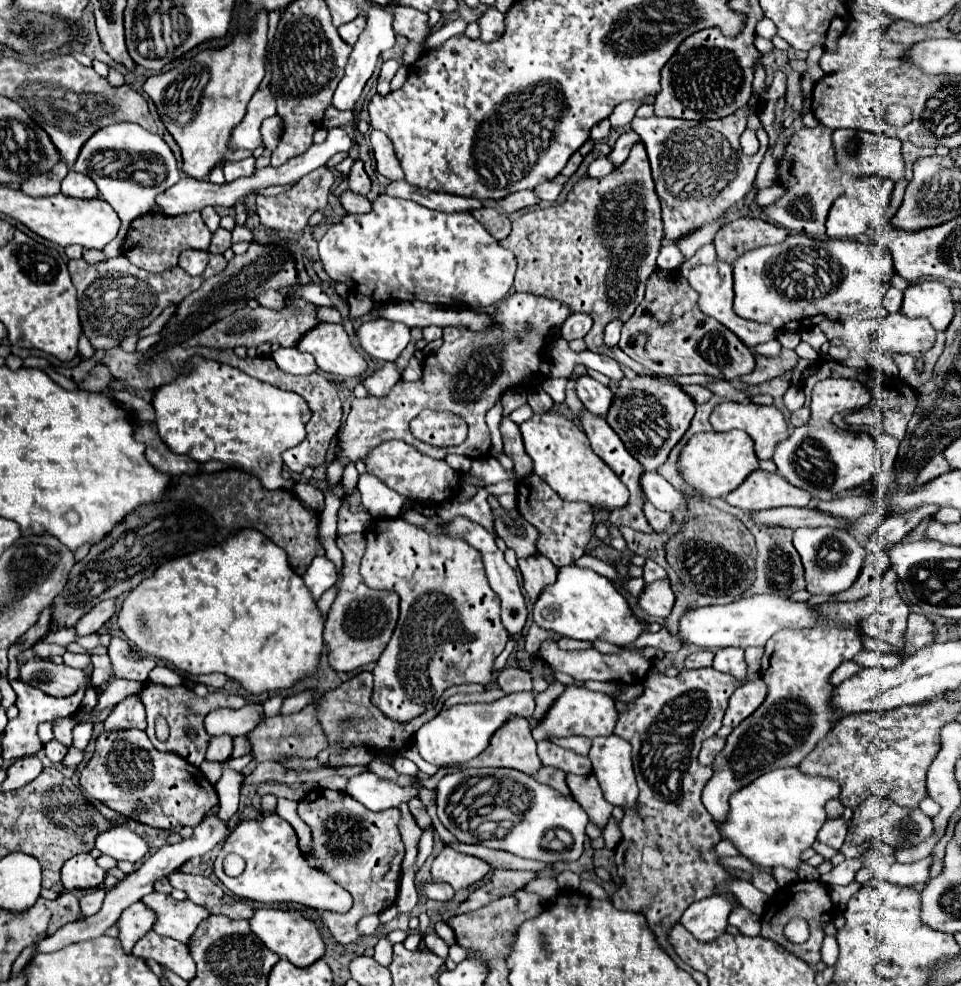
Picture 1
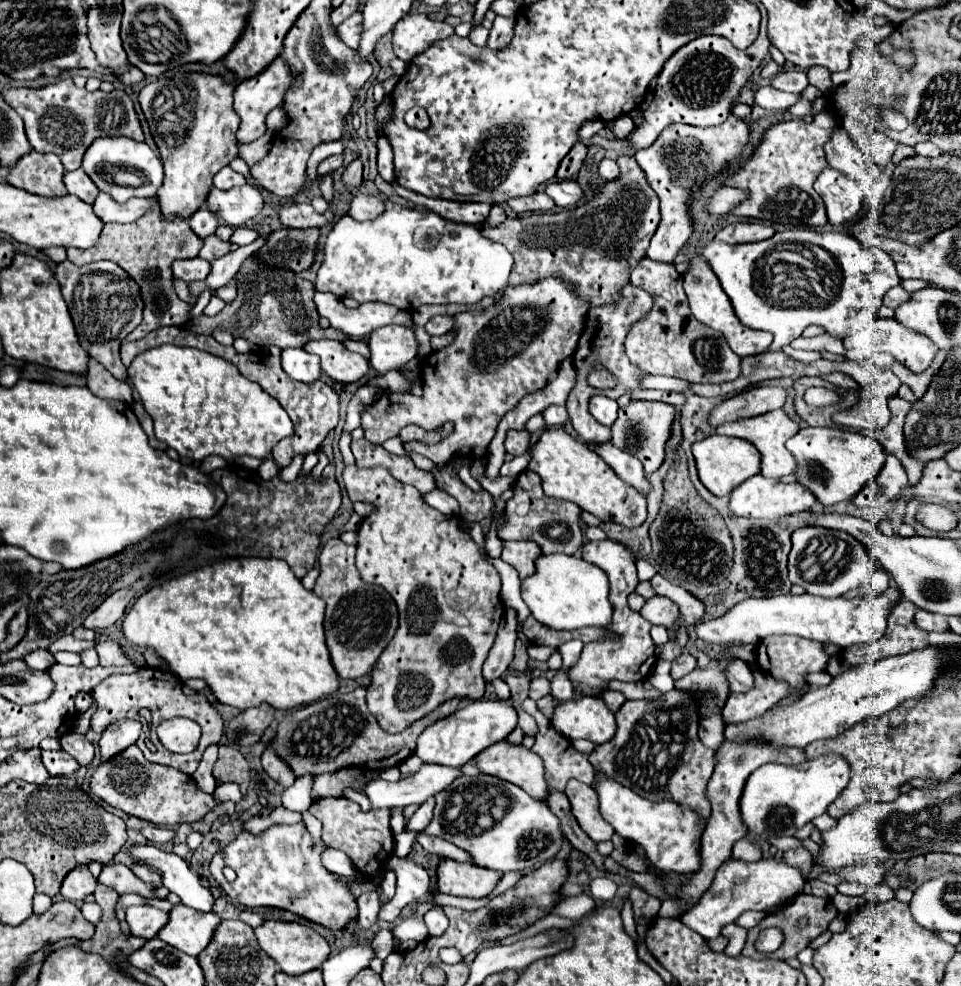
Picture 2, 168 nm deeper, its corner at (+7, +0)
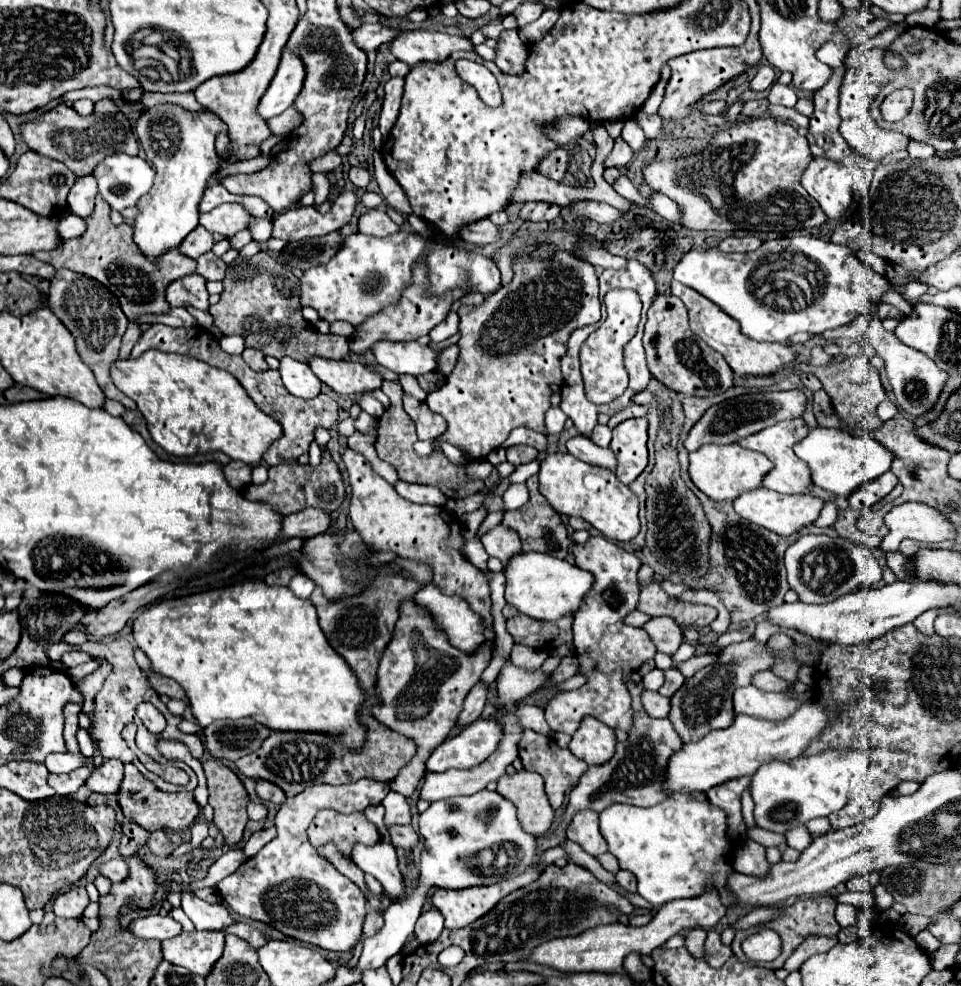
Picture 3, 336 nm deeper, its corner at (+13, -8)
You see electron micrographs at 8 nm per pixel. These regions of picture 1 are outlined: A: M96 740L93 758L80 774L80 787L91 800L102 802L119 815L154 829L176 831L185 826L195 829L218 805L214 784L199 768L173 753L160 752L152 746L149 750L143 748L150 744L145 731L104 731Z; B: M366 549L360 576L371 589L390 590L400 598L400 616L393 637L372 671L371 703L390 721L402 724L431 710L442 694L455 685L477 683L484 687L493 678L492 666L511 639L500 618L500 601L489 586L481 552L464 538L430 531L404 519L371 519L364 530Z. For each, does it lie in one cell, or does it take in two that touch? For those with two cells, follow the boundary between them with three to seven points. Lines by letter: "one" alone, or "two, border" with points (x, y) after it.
A: one
B: one

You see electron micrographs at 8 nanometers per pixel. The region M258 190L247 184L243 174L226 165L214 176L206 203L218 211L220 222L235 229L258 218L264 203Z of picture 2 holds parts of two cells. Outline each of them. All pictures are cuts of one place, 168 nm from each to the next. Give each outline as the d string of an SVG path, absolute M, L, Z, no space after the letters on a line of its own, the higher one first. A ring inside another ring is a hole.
M228 165L224 166L222 170L219 170L213 178L213 187L219 188L220 190L228 190L234 188L234 186L242 186L246 183L247 180L243 174L232 170Z
M247 183L228 190L212 187L206 203L211 210L218 211L220 222L235 229L258 218L264 203L258 190Z

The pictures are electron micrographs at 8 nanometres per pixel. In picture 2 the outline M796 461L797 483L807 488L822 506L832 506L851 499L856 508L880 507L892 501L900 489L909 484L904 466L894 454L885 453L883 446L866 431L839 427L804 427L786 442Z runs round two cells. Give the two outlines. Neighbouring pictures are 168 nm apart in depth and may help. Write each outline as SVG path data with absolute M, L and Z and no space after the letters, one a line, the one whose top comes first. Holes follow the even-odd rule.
M804 427L786 442L786 448L796 461L797 483L807 488L822 506L832 506L854 498L885 464L883 446L866 431L845 430L839 427Z
M886 453L885 464L872 480L858 491L852 504L856 508L880 507L892 501L900 493L900 489L909 484L904 466L894 454Z

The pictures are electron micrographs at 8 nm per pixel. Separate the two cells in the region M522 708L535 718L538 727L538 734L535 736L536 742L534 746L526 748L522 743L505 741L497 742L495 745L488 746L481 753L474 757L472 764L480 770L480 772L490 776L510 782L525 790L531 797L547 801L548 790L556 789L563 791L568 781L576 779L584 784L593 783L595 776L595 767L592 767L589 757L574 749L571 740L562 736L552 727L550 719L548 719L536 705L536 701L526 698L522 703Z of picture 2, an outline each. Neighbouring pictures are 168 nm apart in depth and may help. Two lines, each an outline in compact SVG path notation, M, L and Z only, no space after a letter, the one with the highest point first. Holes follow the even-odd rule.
M526 698L522 703L522 708L535 718L538 727L538 734L535 736L536 742L532 746L531 750L538 754L538 757L543 760L543 766L545 769L545 780L549 789L556 789L558 791L563 791L568 781L571 779L576 779L584 784L593 783L593 778L595 776L595 767L592 767L589 757L585 754L578 752L574 749L574 745L571 740L562 736L557 730L552 727L550 719L548 719L536 705L536 701Z
M505 741L488 746L474 757L472 764L480 772L510 782L531 797L547 801L548 790L543 760L522 743Z

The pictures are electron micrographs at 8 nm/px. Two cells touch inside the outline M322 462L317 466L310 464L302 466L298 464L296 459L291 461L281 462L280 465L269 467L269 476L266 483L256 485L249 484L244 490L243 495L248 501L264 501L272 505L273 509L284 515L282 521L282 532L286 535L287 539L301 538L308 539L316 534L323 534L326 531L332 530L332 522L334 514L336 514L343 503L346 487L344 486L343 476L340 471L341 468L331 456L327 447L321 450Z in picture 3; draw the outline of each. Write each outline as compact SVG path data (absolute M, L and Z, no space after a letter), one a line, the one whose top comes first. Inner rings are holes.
M324 447L324 450L321 451L322 462L317 466L311 466L310 464L302 466L298 464L296 459L291 459L291 461L281 462L280 465L269 467L268 481L258 486L256 484L249 484L249 486L242 490L243 495L248 501L267 502L272 505L273 509L283 515L300 512L300 510L304 510L306 507L320 508L331 514L336 514L345 497L345 482L343 482L343 476L340 473L341 468L337 462L332 459L333 457L328 448Z
M306 507L300 512L284 515L282 532L287 539L308 539L332 530L334 514L320 508Z

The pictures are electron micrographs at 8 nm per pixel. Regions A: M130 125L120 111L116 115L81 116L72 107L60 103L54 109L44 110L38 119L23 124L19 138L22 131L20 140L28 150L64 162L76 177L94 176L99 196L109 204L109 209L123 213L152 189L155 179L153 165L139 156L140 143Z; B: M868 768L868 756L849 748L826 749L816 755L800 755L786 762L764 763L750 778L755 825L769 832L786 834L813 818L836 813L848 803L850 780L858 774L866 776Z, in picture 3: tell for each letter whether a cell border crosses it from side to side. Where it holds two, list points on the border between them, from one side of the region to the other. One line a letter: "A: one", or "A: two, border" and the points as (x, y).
A: two, border (138, 156), (122, 152), (112, 153), (104, 157), (93, 168), (92, 174)
B: one

